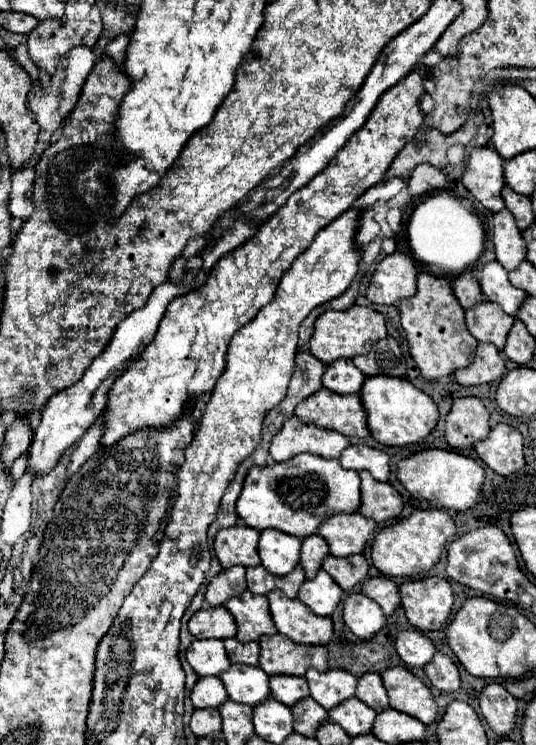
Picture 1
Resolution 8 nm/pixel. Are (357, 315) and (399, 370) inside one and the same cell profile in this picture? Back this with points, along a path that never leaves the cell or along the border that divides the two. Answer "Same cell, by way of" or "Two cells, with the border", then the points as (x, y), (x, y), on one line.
Two cells, with the border (352, 359), (354, 359), (356, 356), (367, 354), (372, 349), (372, 346), (376, 344), (376, 342), (383, 340), (387, 335)

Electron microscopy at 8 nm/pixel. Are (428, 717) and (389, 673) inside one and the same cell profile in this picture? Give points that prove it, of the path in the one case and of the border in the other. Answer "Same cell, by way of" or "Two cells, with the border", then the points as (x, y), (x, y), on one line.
Same cell, by way of (410, 691)

